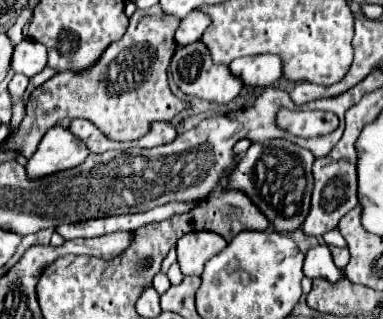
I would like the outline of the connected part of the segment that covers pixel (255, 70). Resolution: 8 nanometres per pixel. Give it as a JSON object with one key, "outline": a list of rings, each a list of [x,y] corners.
{"outline":[[[255,54],[235,58],[229,64],[235,76],[241,76],[247,86],[271,86],[283,76],[283,62],[275,54]]]}

